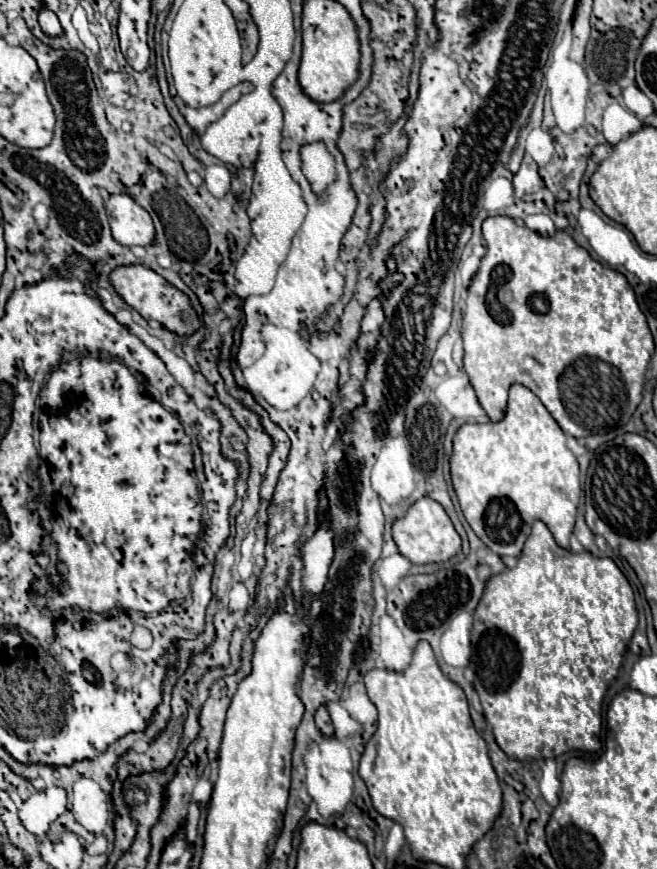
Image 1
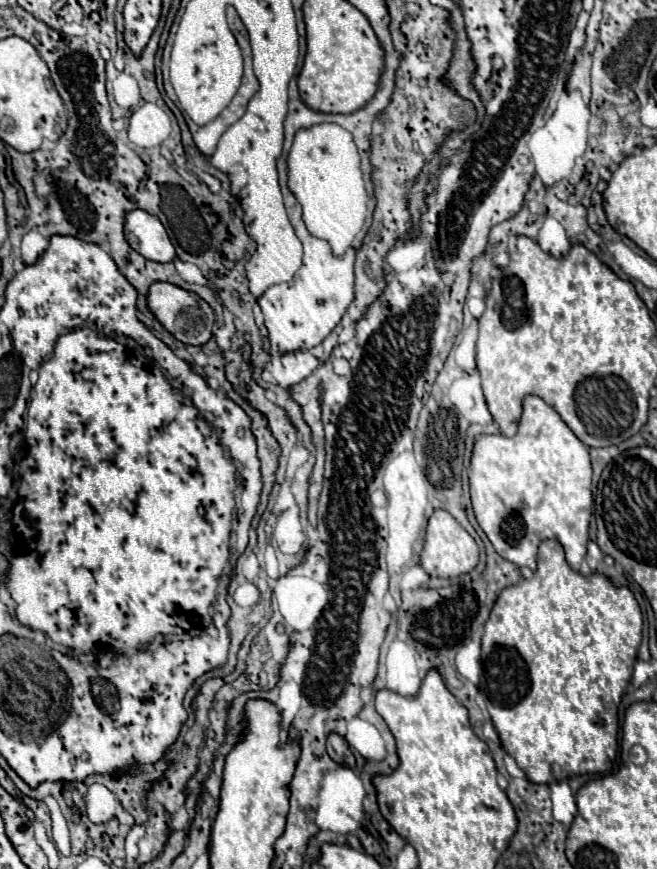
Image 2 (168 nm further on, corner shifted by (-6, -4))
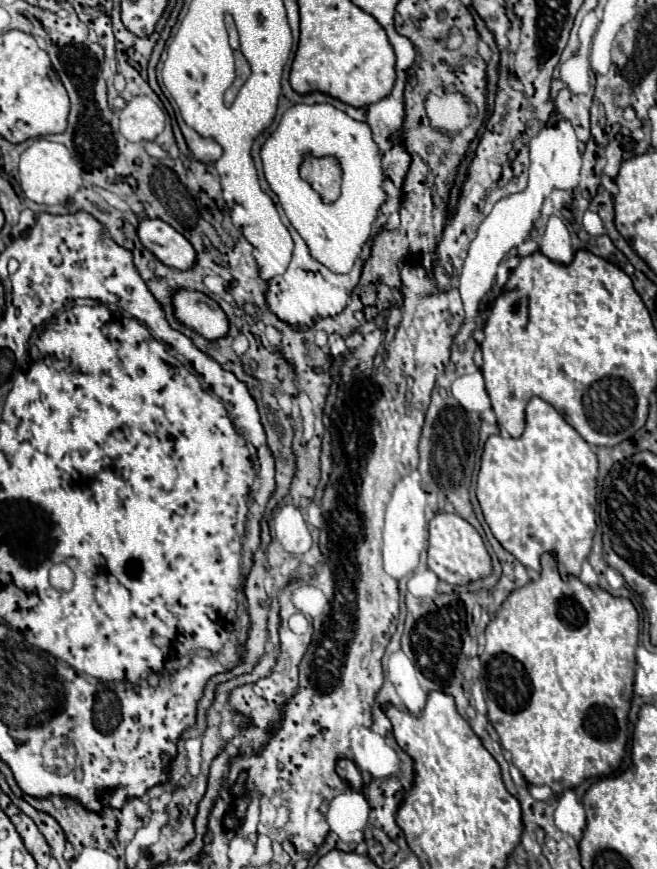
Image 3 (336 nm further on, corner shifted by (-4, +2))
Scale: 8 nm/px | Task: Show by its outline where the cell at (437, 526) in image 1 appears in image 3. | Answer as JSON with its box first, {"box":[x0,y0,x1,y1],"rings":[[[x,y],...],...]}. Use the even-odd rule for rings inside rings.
{"box":[428,513,492,585],"rings":[[[438,513],[430,521],[430,545],[428,545],[428,567],[446,583],[466,585],[470,581],[484,579],[492,573],[492,559],[480,533],[462,517],[454,513]]]}

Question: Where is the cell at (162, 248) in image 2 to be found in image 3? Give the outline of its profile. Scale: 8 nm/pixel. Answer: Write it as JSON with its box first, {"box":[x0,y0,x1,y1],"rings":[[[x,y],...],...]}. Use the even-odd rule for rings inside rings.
{"box":[138,219,196,271],"rings":[[[142,219],[138,235],[144,247],[148,247],[164,265],[186,271],[196,263],[196,249],[174,227],[160,219]]]}

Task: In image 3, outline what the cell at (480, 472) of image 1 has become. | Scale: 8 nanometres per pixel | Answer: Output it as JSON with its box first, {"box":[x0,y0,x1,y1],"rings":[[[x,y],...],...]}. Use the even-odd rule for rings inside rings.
{"box":[476,397,598,577],"rings":[[[532,397],[526,407],[526,431],[522,437],[502,439],[500,435],[492,435],[486,441],[476,495],[494,537],[526,569],[540,571],[540,557],[544,553],[552,553],[560,563],[562,577],[578,577],[582,563],[590,555],[596,533],[596,477],[598,459],[594,449],[550,403],[542,401],[540,397]]]}

